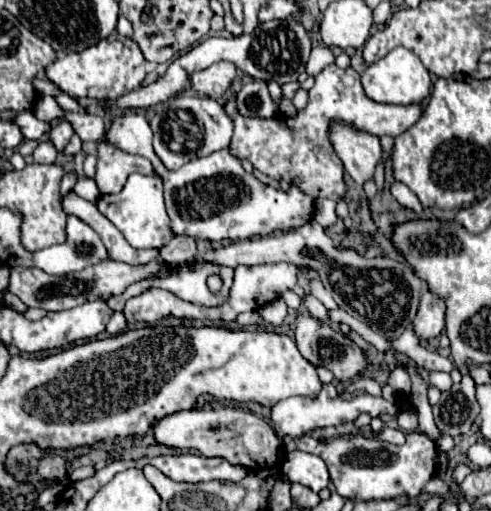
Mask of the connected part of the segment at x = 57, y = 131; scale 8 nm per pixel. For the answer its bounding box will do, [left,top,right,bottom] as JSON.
[48,121,74,153]

